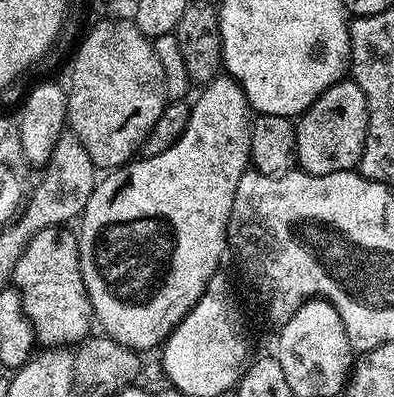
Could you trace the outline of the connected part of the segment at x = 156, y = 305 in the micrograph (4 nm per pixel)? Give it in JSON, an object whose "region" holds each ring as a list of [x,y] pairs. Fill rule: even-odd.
{"region":[[[219,75],[206,84],[199,93],[202,94],[196,99],[193,98],[190,106],[190,118],[188,119],[188,127],[184,127],[184,135],[180,135],[180,139],[176,139],[176,143],[172,143],[172,147],[168,147],[168,151],[164,151],[160,155],[152,155],[151,157],[139,156],[131,161],[129,165],[123,165],[121,169],[109,170],[103,176],[106,178],[103,181],[101,178],[95,184],[86,208],[80,214],[82,226],[77,226],[76,229],[80,271],[84,279],[86,294],[90,300],[93,320],[97,324],[98,321],[102,324],[101,332],[105,336],[135,351],[154,348],[154,350],[157,350],[165,342],[166,338],[170,336],[174,326],[182,322],[184,315],[188,315],[191,307],[202,298],[203,293],[207,289],[211,288],[213,281],[210,280],[213,279],[214,272],[217,271],[218,264],[222,261],[222,252],[225,254],[228,249],[226,228],[228,227],[230,212],[232,211],[232,199],[236,195],[236,187],[240,183],[240,179],[246,174],[250,165],[252,110],[248,99],[244,95],[244,91],[238,86],[238,82],[229,75]]]}

